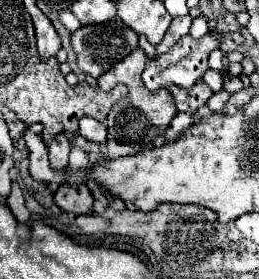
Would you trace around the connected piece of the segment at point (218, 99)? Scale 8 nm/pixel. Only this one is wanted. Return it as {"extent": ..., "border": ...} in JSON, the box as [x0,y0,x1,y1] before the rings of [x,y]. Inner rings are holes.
{"extent":[209,90,229,112],"border":[[[221,90],[221,92],[215,92],[211,98],[209,98],[209,108],[213,110],[213,112],[223,112],[223,106],[225,106],[225,102],[229,100],[229,92],[225,92],[225,90]]]}

